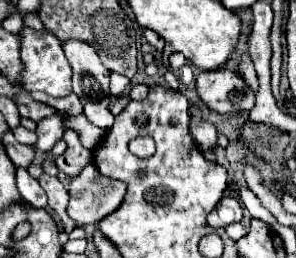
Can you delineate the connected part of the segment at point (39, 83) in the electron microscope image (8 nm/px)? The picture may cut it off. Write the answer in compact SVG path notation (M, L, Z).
M23 27L19 31L19 53L23 71L19 75L19 83L23 89L31 91L43 91L51 97L67 97L71 93L71 67L63 55L61 41L47 31L35 31L29 27Z

